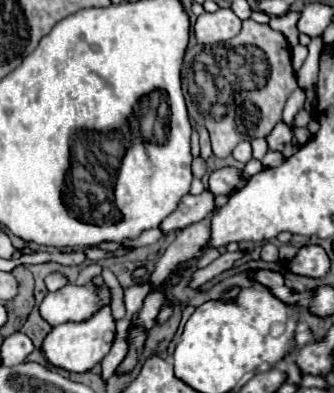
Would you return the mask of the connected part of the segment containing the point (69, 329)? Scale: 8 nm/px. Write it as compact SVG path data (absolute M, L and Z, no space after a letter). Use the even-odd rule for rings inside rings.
M105 305L97 313L93 313L93 317L87 319L87 321L63 323L63 325L53 327L51 333L45 337L41 349L45 351L47 359L55 367L63 367L67 371L83 373L83 371L93 369L97 363L101 363L101 359L109 353L113 339L115 339L115 319L111 315L111 307Z

